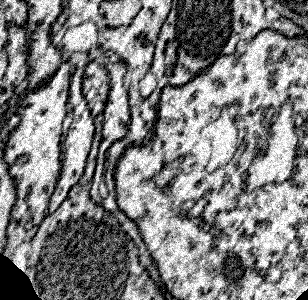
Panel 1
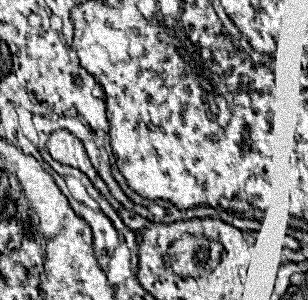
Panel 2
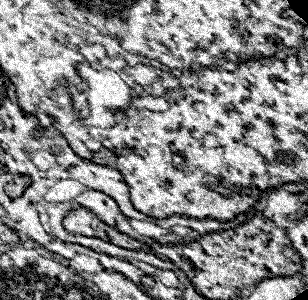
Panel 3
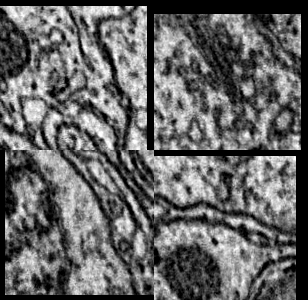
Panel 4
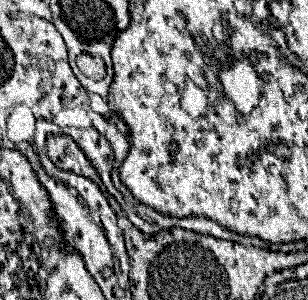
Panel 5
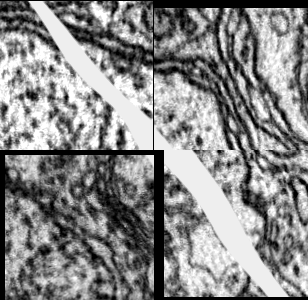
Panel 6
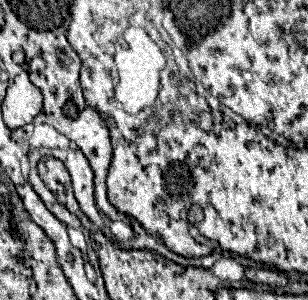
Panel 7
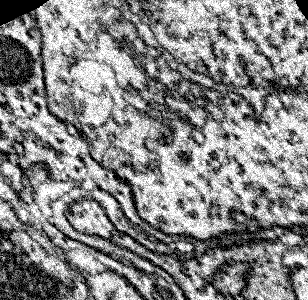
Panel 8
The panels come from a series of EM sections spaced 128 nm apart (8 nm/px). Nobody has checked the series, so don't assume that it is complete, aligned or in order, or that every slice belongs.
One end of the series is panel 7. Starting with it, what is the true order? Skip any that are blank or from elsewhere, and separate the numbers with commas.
7, 3, 8, 6, 2, 4, 5, 1

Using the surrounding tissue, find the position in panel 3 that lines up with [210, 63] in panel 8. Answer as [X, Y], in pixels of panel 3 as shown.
[172, 41]

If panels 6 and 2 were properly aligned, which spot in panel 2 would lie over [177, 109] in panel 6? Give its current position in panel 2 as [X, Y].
[170, 174]

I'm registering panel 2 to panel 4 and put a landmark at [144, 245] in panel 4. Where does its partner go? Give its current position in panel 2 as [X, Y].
[129, 257]

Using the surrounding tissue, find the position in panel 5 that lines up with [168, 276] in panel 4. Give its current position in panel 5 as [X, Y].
[160, 289]

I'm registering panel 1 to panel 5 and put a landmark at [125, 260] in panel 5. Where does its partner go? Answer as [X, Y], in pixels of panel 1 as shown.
[55, 205]

